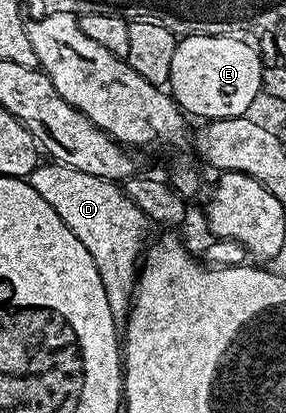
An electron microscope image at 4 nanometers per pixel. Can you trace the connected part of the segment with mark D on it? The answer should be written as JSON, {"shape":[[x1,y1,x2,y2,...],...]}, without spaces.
{"shape":[[49,164,37,165,28,178,30,185,36,195,40,195,40,199,44,199,60,219,64,219,68,231,88,247,88,255,92,255,96,271,100,271,100,283,104,283,108,307,112,307,115,322,125,322,138,284,140,258,148,245,148,218,135,201,128,199,121,184,76,171,67,165]]}

